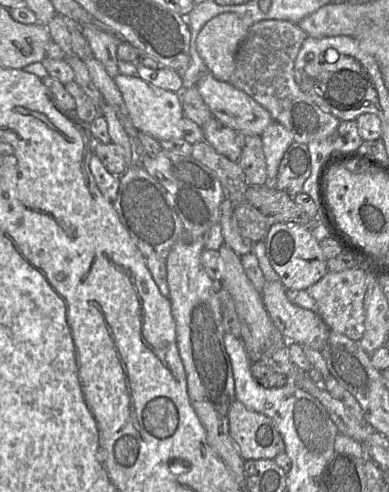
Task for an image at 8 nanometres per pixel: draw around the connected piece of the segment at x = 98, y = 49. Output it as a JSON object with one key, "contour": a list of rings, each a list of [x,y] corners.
{"contour":[[[80,25],[79,28],[89,43],[94,58],[102,63],[112,78],[119,75],[117,46],[121,40],[107,34],[94,25]]]}

